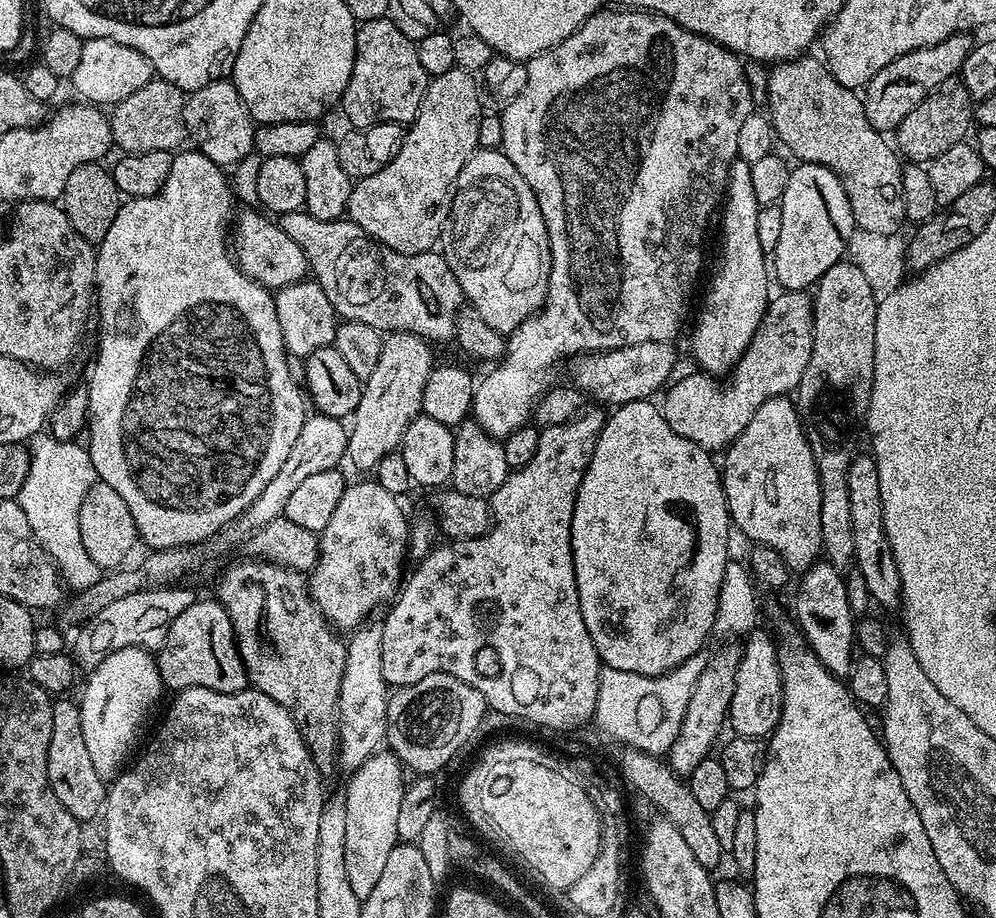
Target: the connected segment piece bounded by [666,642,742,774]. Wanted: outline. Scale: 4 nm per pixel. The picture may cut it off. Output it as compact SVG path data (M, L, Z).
M728 642L725 648L720 648L716 653L708 656L708 665L698 676L698 682L694 684L694 690L690 694L690 702L686 706L686 714L682 721L682 730L678 730L678 738L674 738L674 746L666 754L666 762L677 774L692 772L698 762L709 759L712 747L717 747L716 739L720 731L725 731L726 717L730 698L734 698L734 686L736 675L742 655L739 643Z

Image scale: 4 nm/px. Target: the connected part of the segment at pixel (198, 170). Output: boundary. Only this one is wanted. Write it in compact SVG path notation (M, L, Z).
M199 150L184 151L177 151L173 155L170 174L158 194L137 200L128 198L121 203L106 238L102 238L96 248L95 299L98 301L98 312L100 308L100 349L96 352L92 373L86 381L86 447L94 462L98 479L118 490L119 496L126 501L126 506L130 506L137 537L143 543L145 540L149 544L147 547L152 550L203 545L232 520L239 518L250 506L250 502L254 502L254 498L258 498L258 494L266 490L266 482L270 482L270 478L274 478L274 474L282 470L282 462L286 462L306 419L306 396L301 385L292 381L292 372L288 369L290 357L284 347L282 326L278 326L273 293L248 277L236 265L230 251L228 239L234 211L232 212L232 188L224 173L227 171L206 158Z

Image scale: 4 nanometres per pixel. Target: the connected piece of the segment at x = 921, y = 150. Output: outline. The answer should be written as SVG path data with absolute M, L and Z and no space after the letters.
M953 78L942 82L942 86L922 98L922 102L918 102L918 106L914 106L914 110L910 110L906 118L902 118L894 133L894 144L905 161L927 165L934 158L938 158L938 154L950 150L950 146L961 143L967 137L964 135L967 134L968 127L973 127L973 124L972 95L959 78Z

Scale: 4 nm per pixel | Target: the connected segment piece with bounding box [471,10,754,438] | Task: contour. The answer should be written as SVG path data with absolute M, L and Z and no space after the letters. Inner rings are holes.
M601 10L595 12L590 19L581 26L578 30L574 30L574 34L570 34L570 38L566 38L562 42L558 42L558 46L554 46L545 52L539 52L532 60L527 61L528 69L526 70L526 86L522 90L522 94L518 94L518 98L514 98L514 102L503 105L502 111L499 113L500 121L502 122L502 151L504 155L510 158L510 162L514 162L514 166L518 170L518 174L522 174L522 178L526 178L526 182L530 186L530 190L534 190L534 198L538 202L538 210L542 210L542 218L546 222L546 234L550 238L550 254L552 261L550 262L550 282L548 283L548 293L544 299L544 304L540 311L536 312L530 318L526 318L526 322L522 322L522 326L518 326L510 333L506 340L506 351L499 361L498 366L493 372L488 372L484 377L477 379L474 384L472 393L472 411L477 424L482 426L482 430L486 430L492 436L503 438L511 434L514 430L525 427L532 420L532 411L536 408L536 403L540 397L548 391L553 383L552 376L548 371L555 364L563 365L565 361L574 356L582 356L585 352L609 352L610 350L618 350L622 346L638 346L638 342L669 342L675 341L676 335L680 332L680 327L684 324L684 319L688 316L688 307L692 304L692 295L696 292L696 283L700 280L700 267L704 264L704 235L708 232L708 223L717 215L718 209L722 204L722 197L725 195L729 185L729 176L731 174L731 166L738 159L738 134L742 127L742 122L746 122L746 118L754 111L752 104L752 88L748 85L748 76L744 73L745 61L736 53L731 52L729 48L723 48L718 42L714 42L705 36L694 34L690 30L686 30L682 26L678 26L678 22L674 22L670 18L666 18L657 12L646 12L643 10Z

